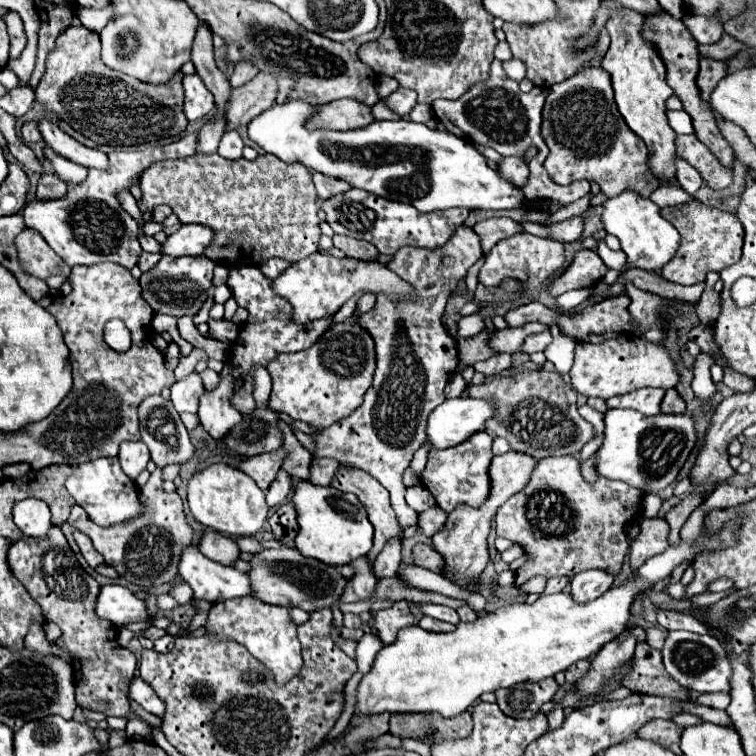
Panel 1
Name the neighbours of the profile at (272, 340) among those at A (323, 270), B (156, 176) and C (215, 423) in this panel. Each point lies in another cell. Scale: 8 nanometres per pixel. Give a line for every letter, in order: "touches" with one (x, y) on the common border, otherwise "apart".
A: touches (291, 307)
B: touches (244, 265)
C: touches (231, 391)

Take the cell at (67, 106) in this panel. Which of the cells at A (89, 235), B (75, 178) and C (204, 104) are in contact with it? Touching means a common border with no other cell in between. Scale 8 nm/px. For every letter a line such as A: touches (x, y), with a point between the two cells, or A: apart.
A: touches (135, 146)
B: apart
C: touches (183, 98)

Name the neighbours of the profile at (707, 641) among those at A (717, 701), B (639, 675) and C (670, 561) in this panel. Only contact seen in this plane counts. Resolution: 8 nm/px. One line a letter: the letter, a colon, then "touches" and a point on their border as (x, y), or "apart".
A: touches (715, 691)
B: touches (669, 673)
C: apart

